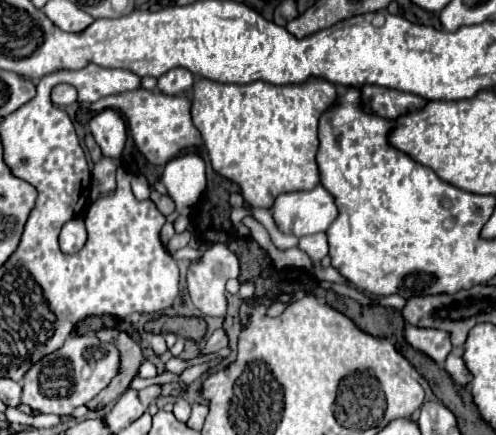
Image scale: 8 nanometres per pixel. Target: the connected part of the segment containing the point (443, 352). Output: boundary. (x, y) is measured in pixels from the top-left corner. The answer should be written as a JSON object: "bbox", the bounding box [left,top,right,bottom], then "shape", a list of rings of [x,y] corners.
{"bbox":[405,325,453,365],"shape":[[[405,325],[405,339],[411,347],[423,351],[439,365],[445,361],[445,357],[453,349],[449,335],[445,331],[439,331],[439,329],[423,329],[423,327]]]}

